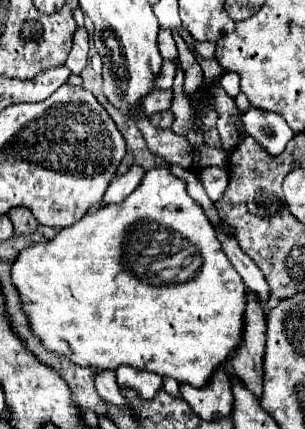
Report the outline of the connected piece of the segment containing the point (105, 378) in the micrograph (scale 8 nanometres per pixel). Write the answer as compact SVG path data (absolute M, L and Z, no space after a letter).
M99 371L95 375L95 389L113 407L127 407L127 399L123 399L113 371Z

